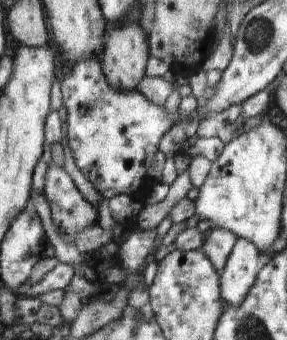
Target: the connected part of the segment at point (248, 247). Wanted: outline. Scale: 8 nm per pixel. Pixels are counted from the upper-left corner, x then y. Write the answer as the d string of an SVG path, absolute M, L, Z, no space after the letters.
M240 237L227 260L225 269L220 273L220 292L224 303L227 306L237 307L243 303L247 294L251 291L257 276L262 268L264 259L258 252L255 244L241 239Z

